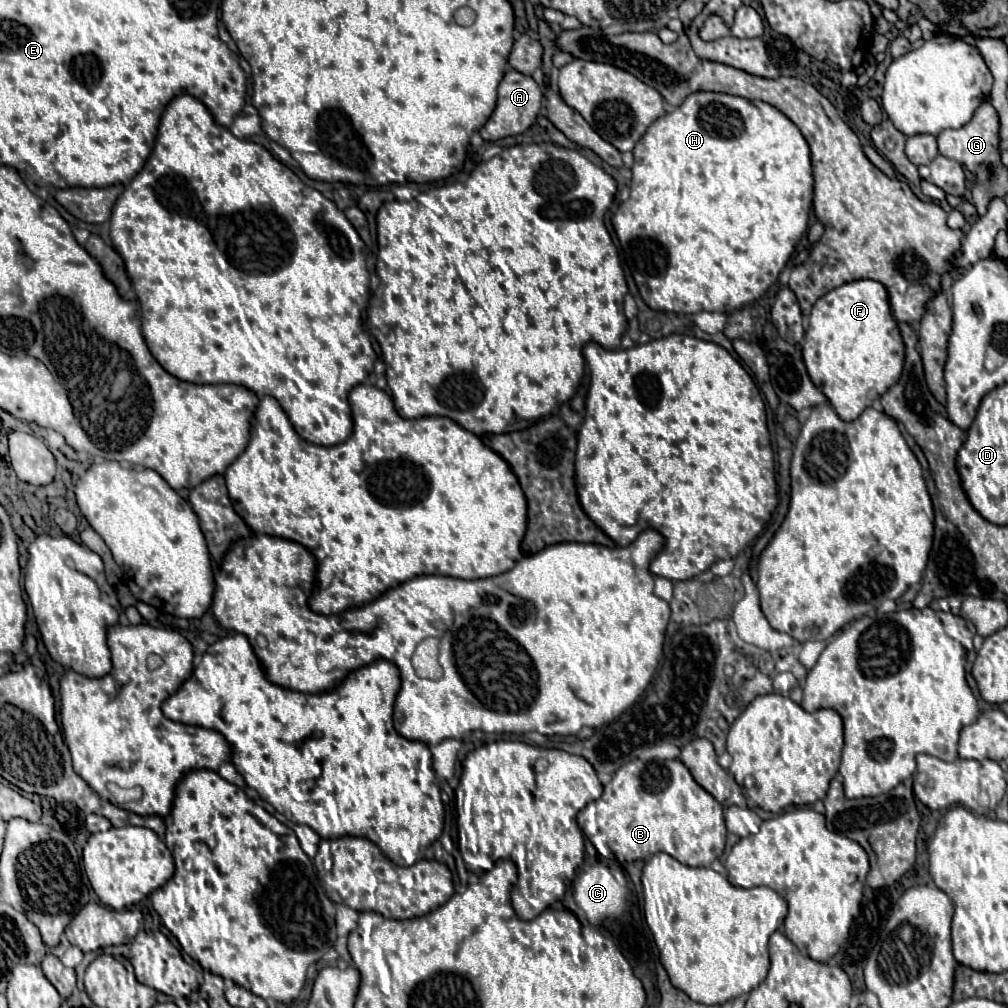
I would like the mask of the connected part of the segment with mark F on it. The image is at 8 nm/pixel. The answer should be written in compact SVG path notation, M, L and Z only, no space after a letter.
M856 280L824 294L812 308L802 356L808 376L830 400L844 422L858 418L876 398L898 382L904 366L904 342L890 314L880 282Z

